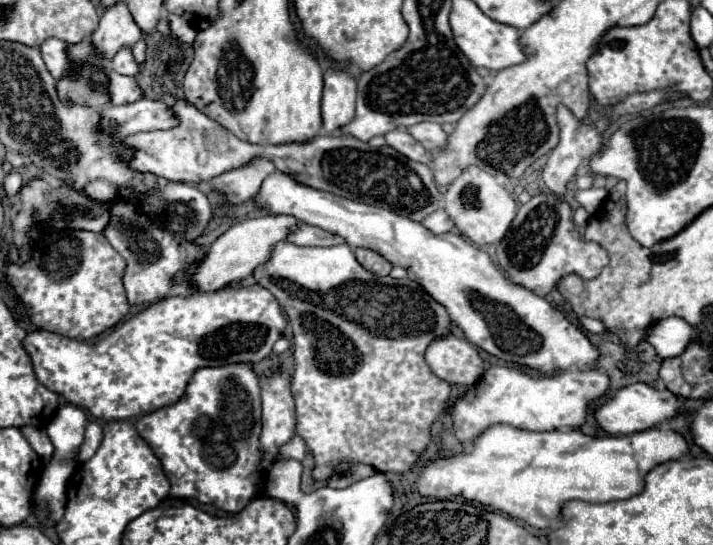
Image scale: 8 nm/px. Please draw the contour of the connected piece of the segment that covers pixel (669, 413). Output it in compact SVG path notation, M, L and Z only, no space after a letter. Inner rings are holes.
M635 383L635 385L627 385L623 389L619 389L613 399L609 399L603 407L599 407L595 411L595 417L603 431L607 431L611 435L629 435L629 433L637 433L637 431L647 431L659 423L673 419L679 413L679 407L681 407L681 403L679 403L677 395L673 395L671 391L667 391L667 389L657 391L647 383Z

